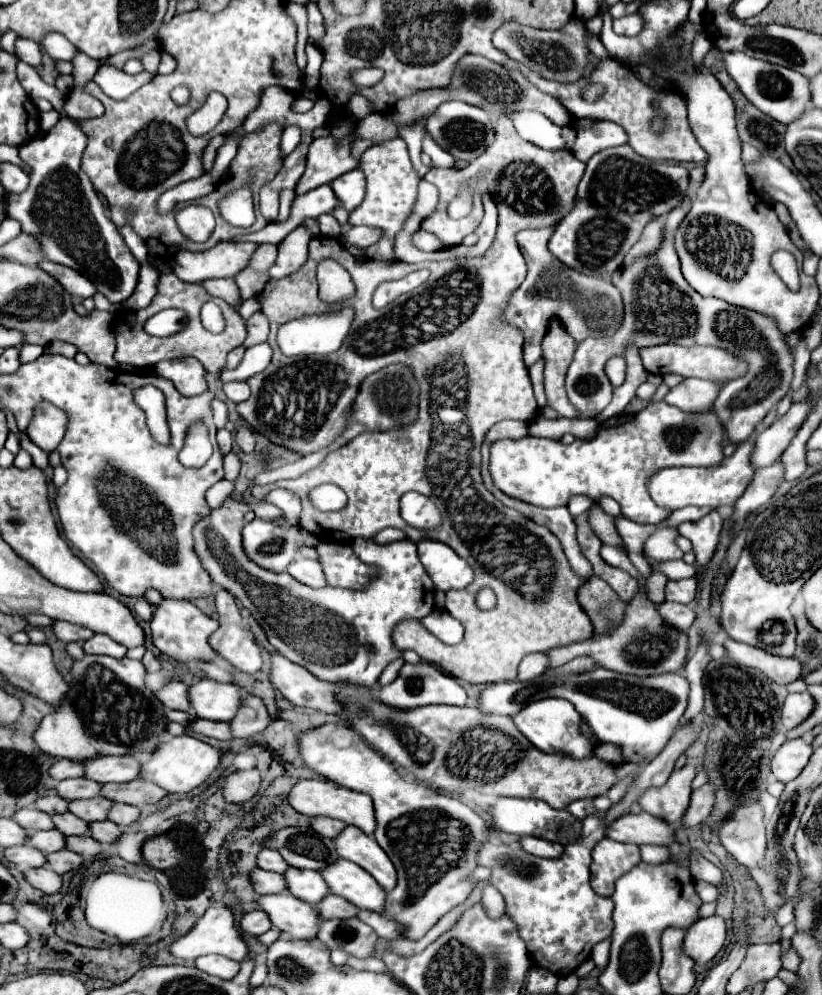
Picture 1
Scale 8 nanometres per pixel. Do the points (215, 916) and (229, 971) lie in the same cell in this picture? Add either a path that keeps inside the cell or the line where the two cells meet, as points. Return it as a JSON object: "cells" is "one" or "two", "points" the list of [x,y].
{"cells":"two","points":[[192,964],[193,960],[196,960],[198,957],[211,954],[224,956],[225,958],[231,959],[233,962],[241,962]]}

